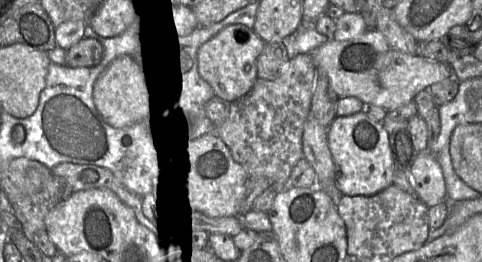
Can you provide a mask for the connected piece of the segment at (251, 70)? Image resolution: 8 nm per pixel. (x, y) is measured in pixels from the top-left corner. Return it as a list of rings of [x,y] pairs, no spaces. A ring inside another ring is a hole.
[[[231,24],[222,29],[197,51],[197,61],[202,78],[212,87],[215,96],[232,103],[250,92],[257,76],[257,59],[265,42],[243,24]]]

